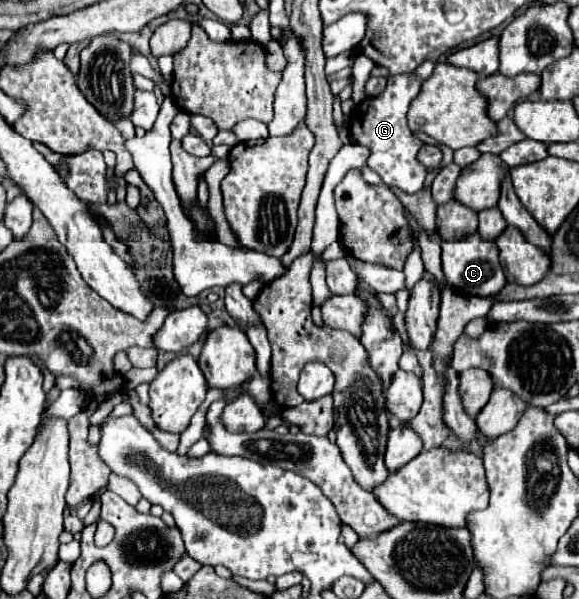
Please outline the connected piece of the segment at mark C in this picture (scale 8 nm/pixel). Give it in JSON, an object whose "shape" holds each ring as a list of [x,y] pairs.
{"shape":[[[478,233],[458,241],[442,241],[442,271],[446,283],[456,291],[460,291],[462,295],[490,297],[500,293],[500,289],[504,289],[506,285],[504,271],[498,263],[496,245],[492,241],[482,241]]]}

